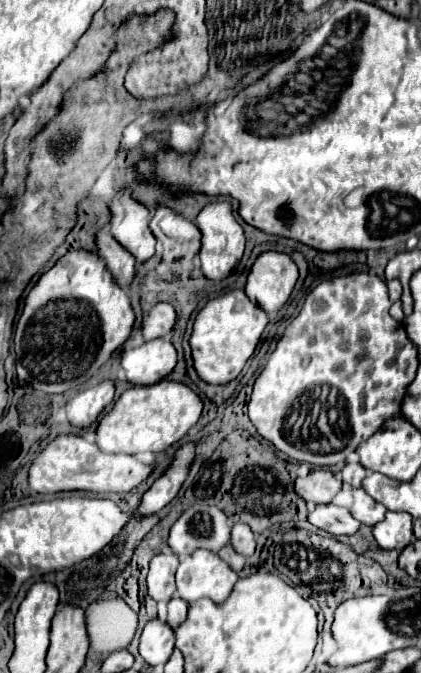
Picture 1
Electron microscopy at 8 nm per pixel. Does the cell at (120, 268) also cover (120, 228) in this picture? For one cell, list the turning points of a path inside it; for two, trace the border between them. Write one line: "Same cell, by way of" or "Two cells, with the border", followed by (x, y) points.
Two cells, with the border (108, 228), (115, 237), (115, 240), (125, 248), (128, 248), (128, 251), (136, 258), (137, 263)

